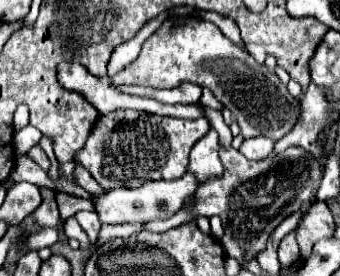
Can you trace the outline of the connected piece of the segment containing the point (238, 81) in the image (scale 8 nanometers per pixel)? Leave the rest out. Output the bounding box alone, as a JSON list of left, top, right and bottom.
[110,16,300,142]

